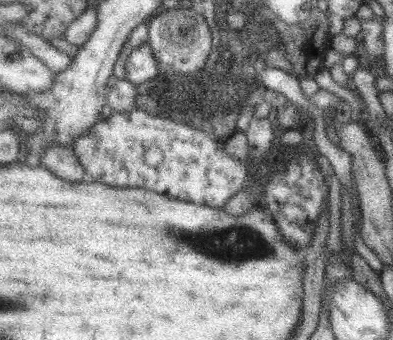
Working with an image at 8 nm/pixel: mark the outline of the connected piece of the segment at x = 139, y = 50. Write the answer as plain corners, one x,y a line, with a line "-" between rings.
148,43
134,47
125,62
125,78
138,86
161,74
160,62

